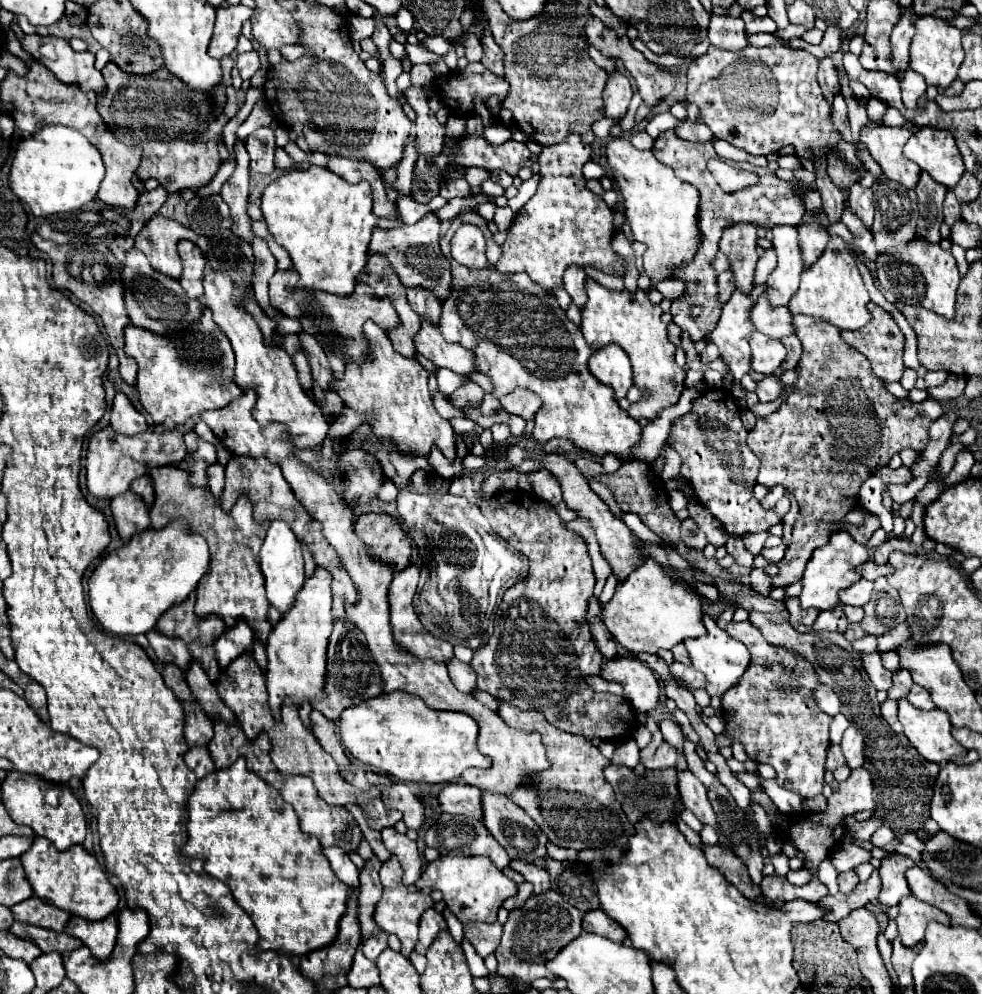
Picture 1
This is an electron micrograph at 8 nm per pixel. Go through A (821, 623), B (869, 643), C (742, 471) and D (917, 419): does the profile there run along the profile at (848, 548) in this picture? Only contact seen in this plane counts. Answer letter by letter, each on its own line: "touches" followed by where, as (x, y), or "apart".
A: touches (830, 610)
B: apart
C: apart
D: touches (812, 553)

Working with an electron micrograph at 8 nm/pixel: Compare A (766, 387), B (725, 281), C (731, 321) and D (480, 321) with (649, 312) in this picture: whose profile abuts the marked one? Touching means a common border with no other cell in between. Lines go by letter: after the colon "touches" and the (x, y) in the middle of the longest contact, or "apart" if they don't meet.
A: apart
B: apart
C: apart
D: touches (585, 340)

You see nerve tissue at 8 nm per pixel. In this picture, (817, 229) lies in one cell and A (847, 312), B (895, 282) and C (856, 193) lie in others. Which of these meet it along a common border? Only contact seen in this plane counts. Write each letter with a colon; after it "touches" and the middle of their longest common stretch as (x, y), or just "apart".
A: touches (820, 255)
B: apart
C: apart

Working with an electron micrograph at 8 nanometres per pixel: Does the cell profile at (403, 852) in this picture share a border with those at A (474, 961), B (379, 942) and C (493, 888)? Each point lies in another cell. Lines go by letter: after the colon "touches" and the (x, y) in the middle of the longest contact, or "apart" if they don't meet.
A: apart
B: apart
C: touches (421, 874)

